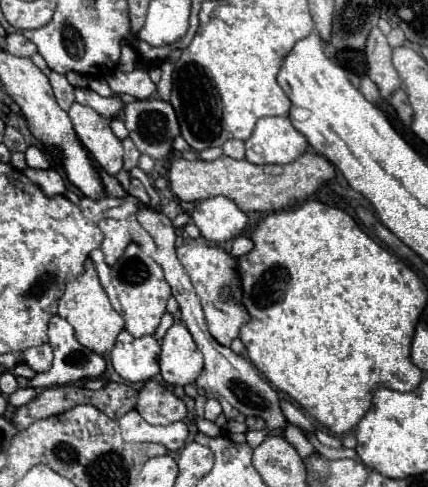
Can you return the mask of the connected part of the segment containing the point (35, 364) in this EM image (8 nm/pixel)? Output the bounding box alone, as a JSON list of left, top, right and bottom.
[19,343,53,373]

